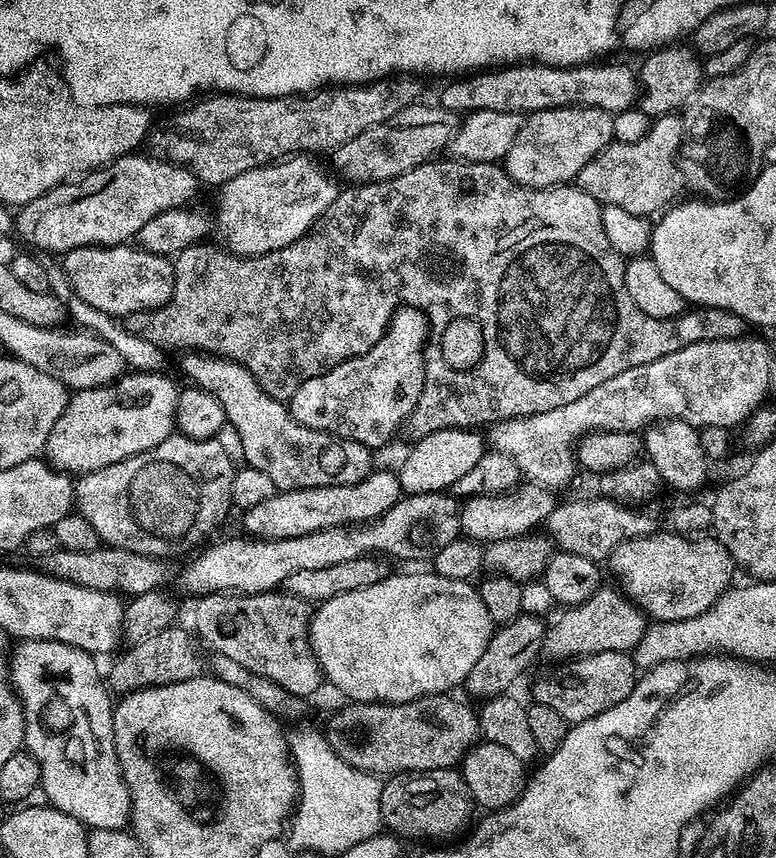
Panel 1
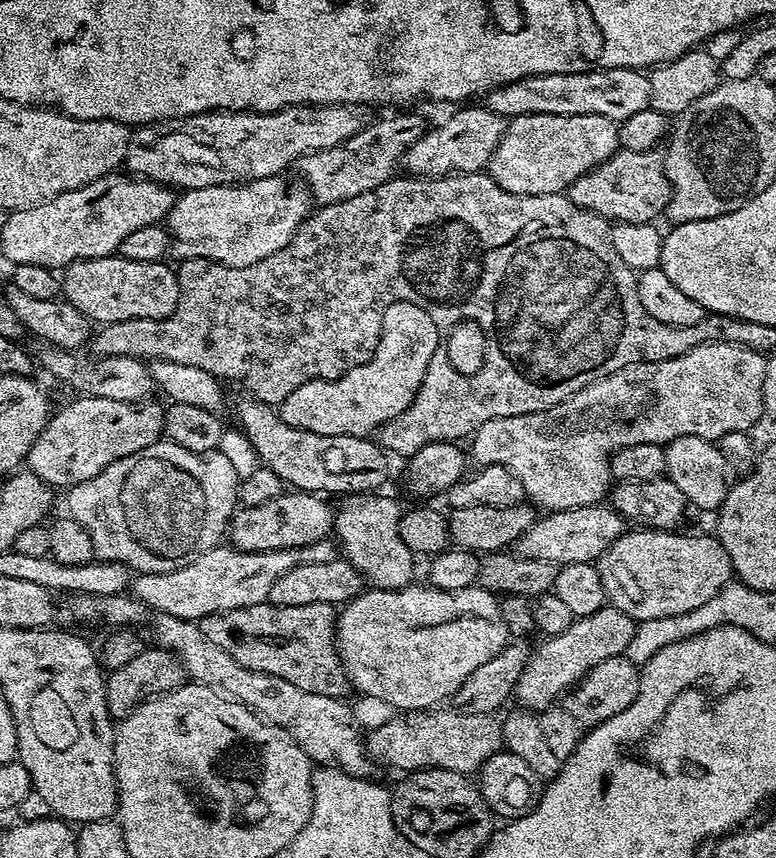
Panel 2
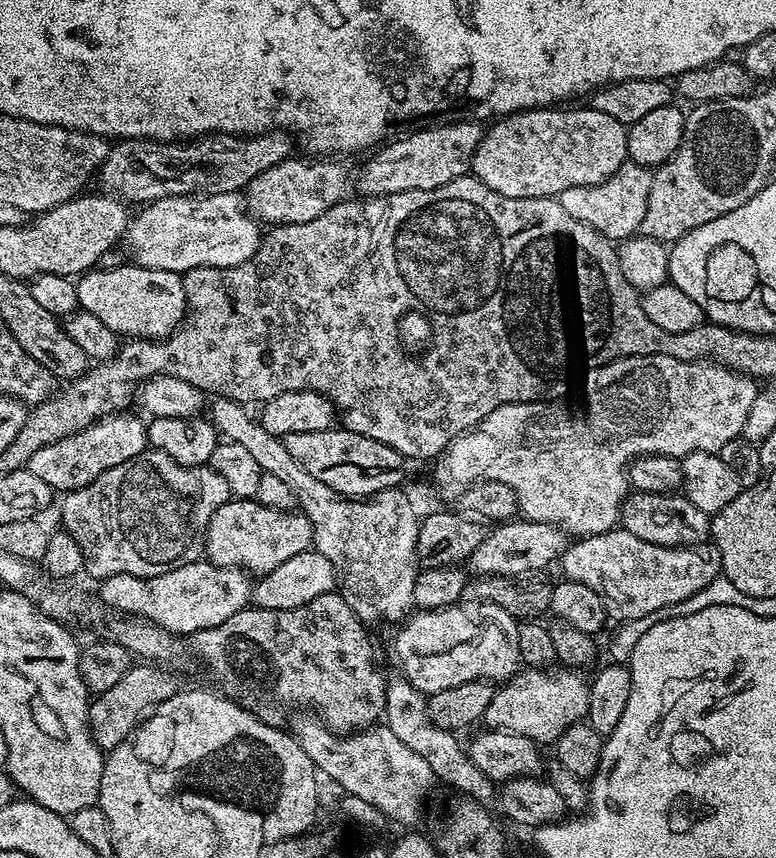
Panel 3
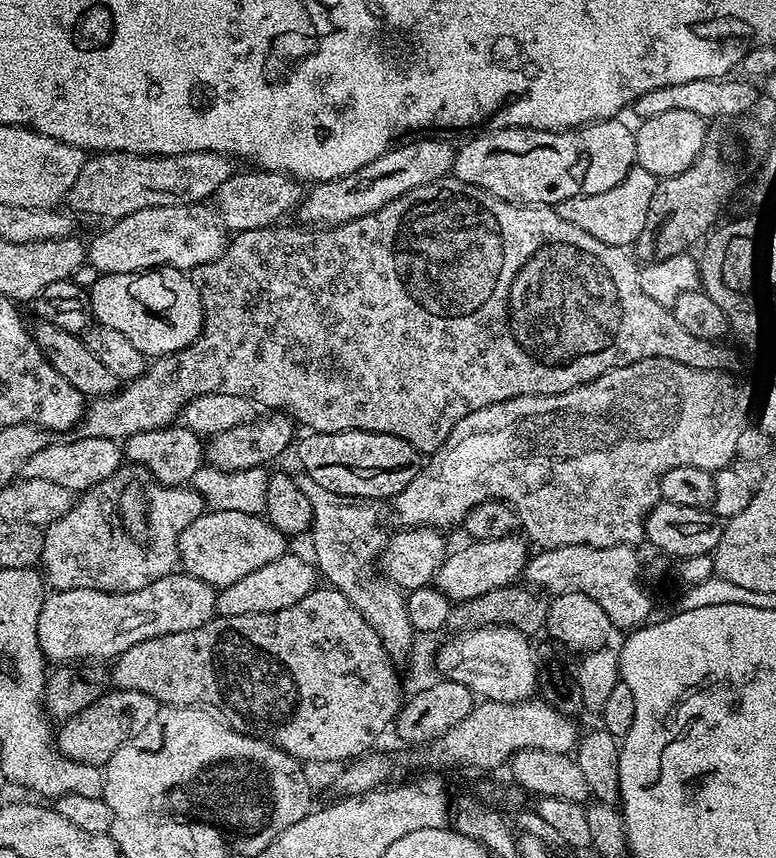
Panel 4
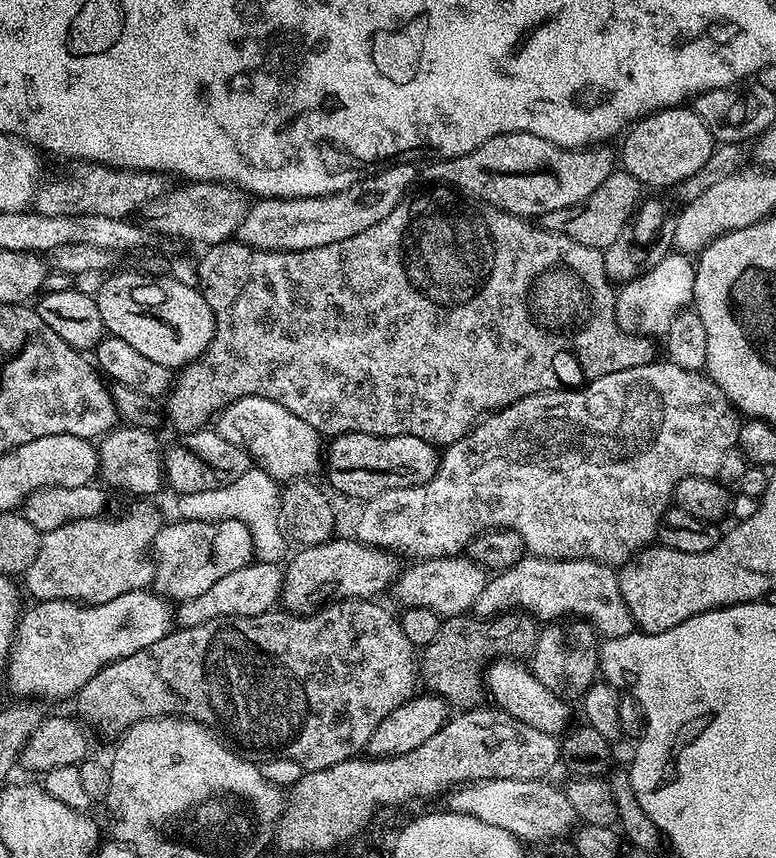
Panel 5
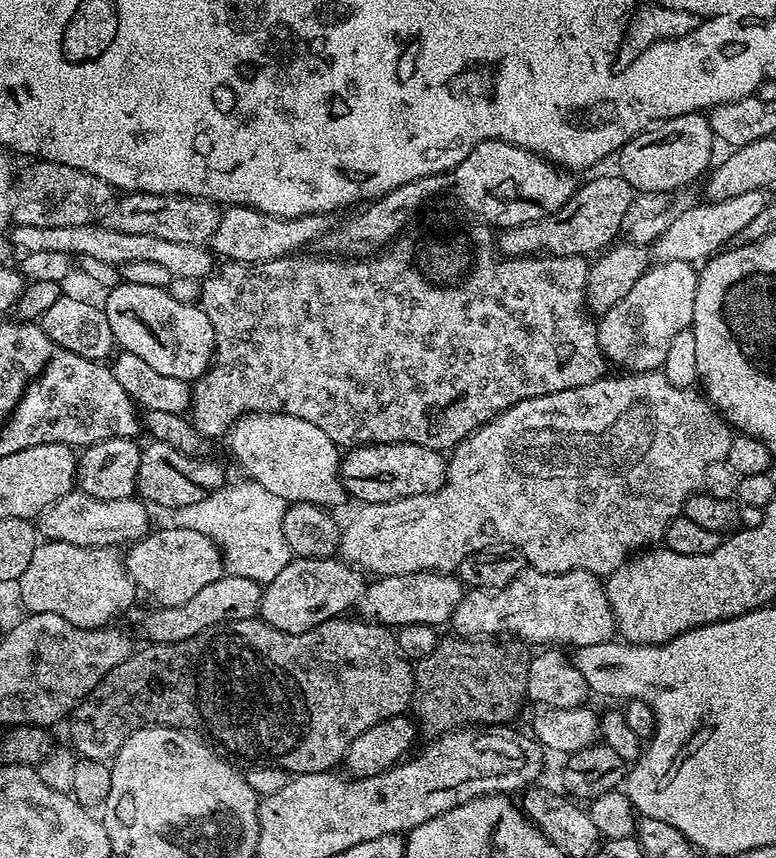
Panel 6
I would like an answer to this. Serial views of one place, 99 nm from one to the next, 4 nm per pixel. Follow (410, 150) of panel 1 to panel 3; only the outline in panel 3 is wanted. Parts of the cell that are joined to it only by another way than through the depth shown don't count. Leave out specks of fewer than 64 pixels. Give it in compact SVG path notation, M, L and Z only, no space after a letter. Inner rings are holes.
M289 158L262 170L246 189L248 212L261 225L297 224L314 222L318 214L326 214L334 205L350 196L350 172L344 169L340 158ZM349 188L349 192L348 192ZM268 224L268 225L267 225Z

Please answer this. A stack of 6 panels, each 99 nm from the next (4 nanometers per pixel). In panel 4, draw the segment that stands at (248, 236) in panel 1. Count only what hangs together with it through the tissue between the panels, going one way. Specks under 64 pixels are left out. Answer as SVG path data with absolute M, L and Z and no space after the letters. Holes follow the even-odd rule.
M204 202L138 210L138 214L130 214L126 218L109 223L105 228L108 229L98 233L92 241L89 239L86 244L87 263L98 266L101 274L130 274L131 272L146 272L149 268L191 270L206 262L217 260L230 241L229 233L215 207Z

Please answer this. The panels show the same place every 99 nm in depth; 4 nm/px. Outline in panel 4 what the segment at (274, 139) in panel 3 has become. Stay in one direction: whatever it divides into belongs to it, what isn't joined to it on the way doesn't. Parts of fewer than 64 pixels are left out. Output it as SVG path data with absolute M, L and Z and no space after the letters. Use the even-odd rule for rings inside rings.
M133 152L92 154L85 159L82 170L78 170L78 178L74 178L74 186L70 186L66 204L73 213L101 216L104 222L115 222L130 214L138 214L138 210L158 206L199 204L213 197L234 175L232 164L233 157L217 152L187 152L177 156L143 156Z

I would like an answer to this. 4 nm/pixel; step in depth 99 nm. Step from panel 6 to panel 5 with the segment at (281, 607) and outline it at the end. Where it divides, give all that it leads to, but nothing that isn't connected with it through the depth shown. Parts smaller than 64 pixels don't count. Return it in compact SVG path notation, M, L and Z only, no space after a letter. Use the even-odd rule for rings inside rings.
M333 538L325 544L309 544L299 549L300 553L287 561L284 568L284 591L282 604L289 612L307 614L314 612L325 604L338 600L366 600L379 597L379 592L384 592L393 587L400 578L402 571L401 557L395 552L389 552L387 548L375 548L369 544L362 544L355 538L339 540Z

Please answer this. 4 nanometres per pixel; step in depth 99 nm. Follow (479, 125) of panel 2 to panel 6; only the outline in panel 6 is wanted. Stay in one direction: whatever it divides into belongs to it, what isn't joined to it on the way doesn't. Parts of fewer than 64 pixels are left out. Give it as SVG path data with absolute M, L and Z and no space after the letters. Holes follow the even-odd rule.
M241 204L223 209L218 230L214 230L210 248L217 257L237 264L261 264L267 260L277 260L283 256L299 253L307 244L321 239L329 231L329 217L324 214L310 214L298 218L288 218L268 214L262 210L247 208Z

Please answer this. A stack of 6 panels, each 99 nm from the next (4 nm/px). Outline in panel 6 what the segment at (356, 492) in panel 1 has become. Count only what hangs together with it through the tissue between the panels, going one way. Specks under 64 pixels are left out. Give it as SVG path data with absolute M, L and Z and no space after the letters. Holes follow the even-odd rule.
M167 527L161 532L149 531L147 536L135 541L124 556L124 564L136 583L137 593L143 599L145 596L156 608L182 606L182 602L190 602L202 586L210 586L210 582L226 572L224 553L210 537L198 530Z

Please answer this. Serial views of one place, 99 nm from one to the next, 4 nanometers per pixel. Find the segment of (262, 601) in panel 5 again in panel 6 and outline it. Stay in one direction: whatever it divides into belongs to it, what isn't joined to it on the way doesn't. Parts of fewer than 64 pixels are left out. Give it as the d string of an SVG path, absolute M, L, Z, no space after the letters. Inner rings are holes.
M219 576L210 586L202 586L190 602L182 602L182 606L166 606L156 608L144 620L144 632L154 644L173 644L186 638L192 638L202 630L215 624L225 624L227 620L250 620L260 611L260 599L264 588L257 580L242 576Z

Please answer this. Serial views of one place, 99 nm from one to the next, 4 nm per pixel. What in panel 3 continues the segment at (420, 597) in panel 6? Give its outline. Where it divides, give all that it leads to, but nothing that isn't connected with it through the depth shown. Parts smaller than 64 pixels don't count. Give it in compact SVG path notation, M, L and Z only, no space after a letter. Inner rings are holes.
M517 518L502 524L485 535L482 546L474 550L474 554L466 561L469 573L476 576L527 576L529 574L540 574L559 561L565 548L570 543L569 537L552 524L543 524L533 520Z

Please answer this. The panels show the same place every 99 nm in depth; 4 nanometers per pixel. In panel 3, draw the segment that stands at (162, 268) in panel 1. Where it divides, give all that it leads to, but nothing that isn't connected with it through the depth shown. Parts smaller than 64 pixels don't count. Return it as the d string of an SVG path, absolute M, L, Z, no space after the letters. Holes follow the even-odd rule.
M125 262L120 268L95 267L76 280L78 302L83 311L94 314L124 338L162 340L172 335L184 322L188 295L181 273L141 268Z

